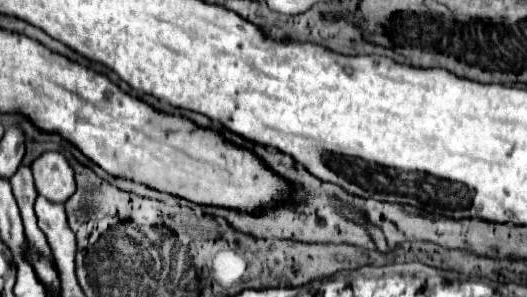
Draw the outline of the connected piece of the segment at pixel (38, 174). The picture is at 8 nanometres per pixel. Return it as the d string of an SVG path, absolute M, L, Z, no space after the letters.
M46 152L32 162L36 192L54 204L64 204L76 190L74 170L60 152Z

